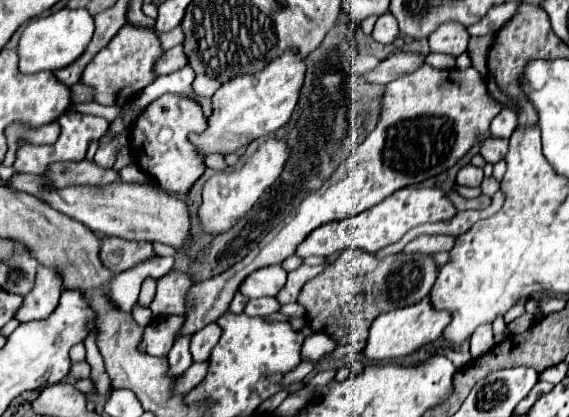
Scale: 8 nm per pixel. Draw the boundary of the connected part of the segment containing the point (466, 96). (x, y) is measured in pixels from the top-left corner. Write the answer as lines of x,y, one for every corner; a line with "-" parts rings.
426,63
410,75
390,81
382,95
380,119
374,131
348,155
324,187
308,195
286,221
254,247
254,251
222,275
200,281
198,287
194,287
194,311
186,313
186,323
180,333
196,333
208,323
218,321
228,311
244,277
260,267
282,263
310,231
320,227
320,223
354,217
364,209
370,209
374,203
380,203
386,195
450,169
464,153
468,153
476,137
480,141
490,137
490,119
494,119
500,109
502,105
486,95
486,83
474,67
468,67
466,71
436,69

